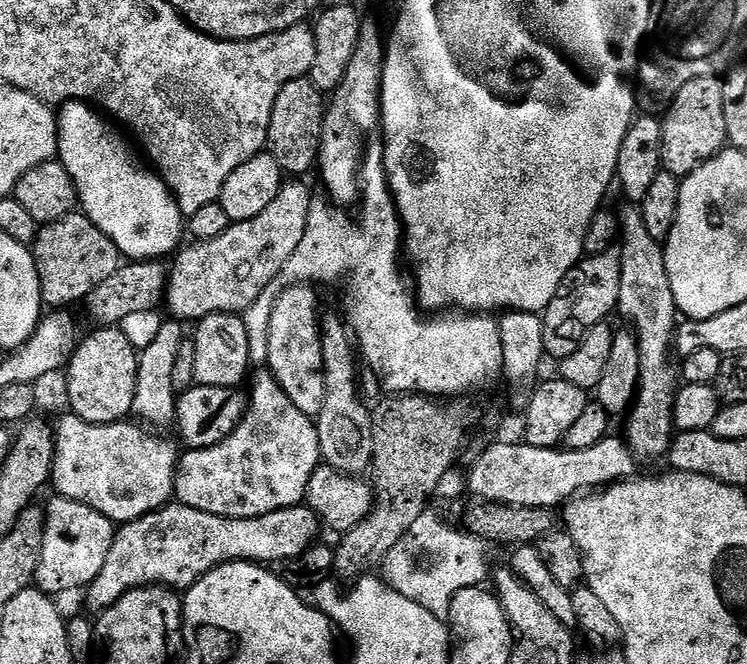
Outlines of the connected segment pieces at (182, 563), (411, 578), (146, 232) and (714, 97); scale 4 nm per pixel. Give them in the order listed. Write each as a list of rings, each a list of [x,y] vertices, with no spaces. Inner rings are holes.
[[[169,502],[164,507],[159,508],[157,512],[151,512],[146,514],[142,518],[138,518],[134,522],[129,524],[121,524],[115,529],[112,545],[110,546],[110,554],[106,554],[106,562],[102,566],[102,570],[98,570],[98,578],[94,578],[91,584],[86,589],[86,595],[88,595],[88,608],[93,614],[99,614],[105,612],[108,607],[114,602],[118,602],[118,598],[122,598],[131,588],[151,588],[153,586],[163,586],[173,590],[187,590],[193,588],[199,580],[206,574],[210,574],[219,564],[231,564],[233,560],[246,560],[250,564],[263,564],[265,566],[276,566],[281,562],[287,562],[298,558],[313,544],[317,543],[318,537],[316,536],[322,532],[322,525],[320,519],[312,513],[312,509],[307,506],[297,506],[294,508],[283,508],[282,510],[274,510],[270,514],[262,514],[258,518],[246,518],[245,520],[231,520],[225,516],[219,516],[218,514],[206,514],[202,510],[194,510],[190,506],[179,502]]]
[[[427,508],[422,514],[414,520],[409,530],[404,532],[402,540],[391,548],[390,553],[383,560],[378,572],[384,584],[391,586],[398,591],[398,594],[405,595],[418,606],[425,607],[426,610],[440,619],[447,619],[452,598],[460,590],[479,587],[483,585],[487,576],[489,579],[490,568],[488,572],[488,550],[487,543],[470,535],[465,529],[454,527],[448,524],[434,508]],[[427,558],[426,566],[418,564],[414,568],[414,563]]]
[[[70,100],[59,105],[56,117],[56,150],[60,163],[66,166],[70,178],[74,178],[79,207],[90,218],[90,222],[94,222],[94,226],[98,226],[98,230],[102,230],[102,234],[106,234],[106,238],[110,238],[110,242],[118,246],[121,257],[129,261],[171,257],[181,247],[180,235],[185,235],[186,218],[181,214],[176,197],[167,184],[151,167],[143,168],[140,165],[141,157],[132,153],[131,146],[111,126],[113,127],[91,103]]]
[[[715,76],[706,78],[694,78],[694,82],[686,82],[682,90],[674,98],[674,102],[663,113],[662,123],[662,150],[664,151],[663,171],[674,174],[677,178],[689,176],[698,166],[702,166],[707,160],[712,160],[718,153],[723,152],[728,144],[726,134],[726,117],[722,110],[722,83]]]

